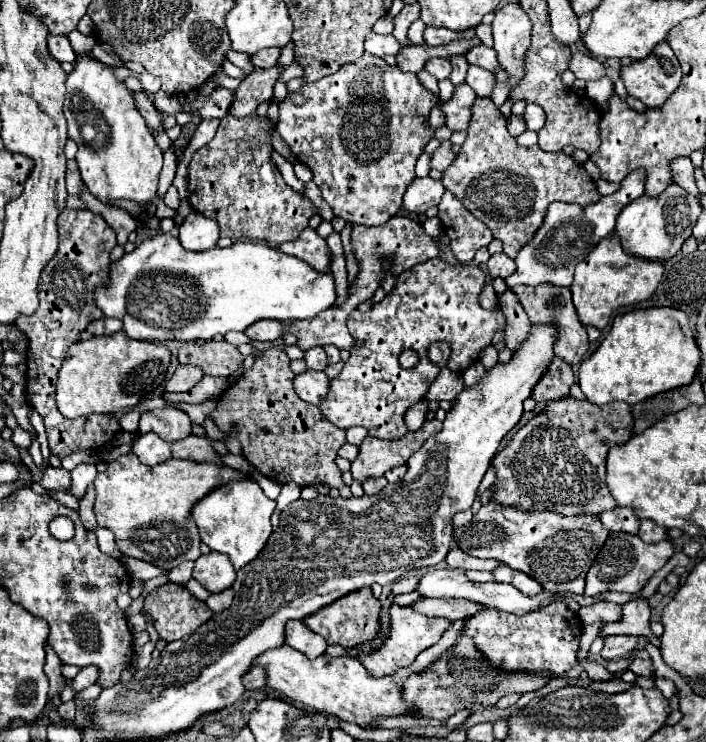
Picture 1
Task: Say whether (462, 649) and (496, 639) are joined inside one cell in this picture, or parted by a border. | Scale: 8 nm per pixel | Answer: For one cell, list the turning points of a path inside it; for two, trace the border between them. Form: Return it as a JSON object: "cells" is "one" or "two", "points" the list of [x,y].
{"cells":"two","points":[[458,639],[467,637],[474,640],[479,652],[482,652],[482,655],[490,661],[490,667],[502,670],[504,673],[524,672],[538,675]]}

